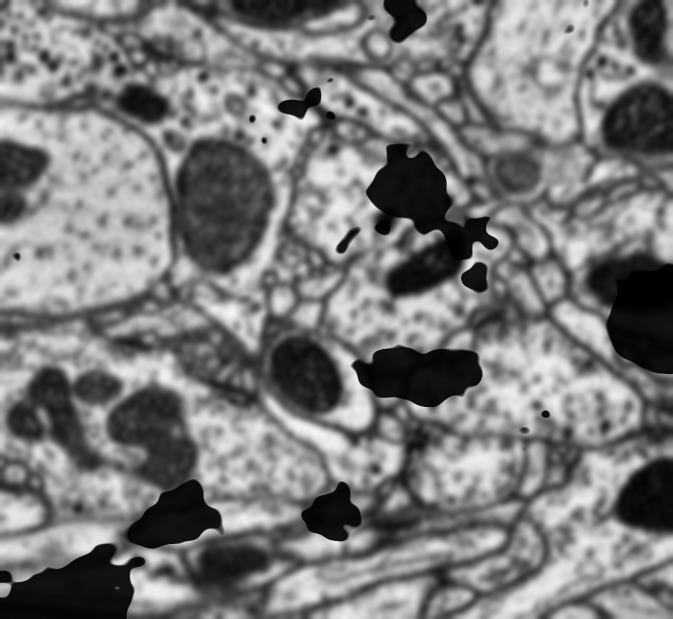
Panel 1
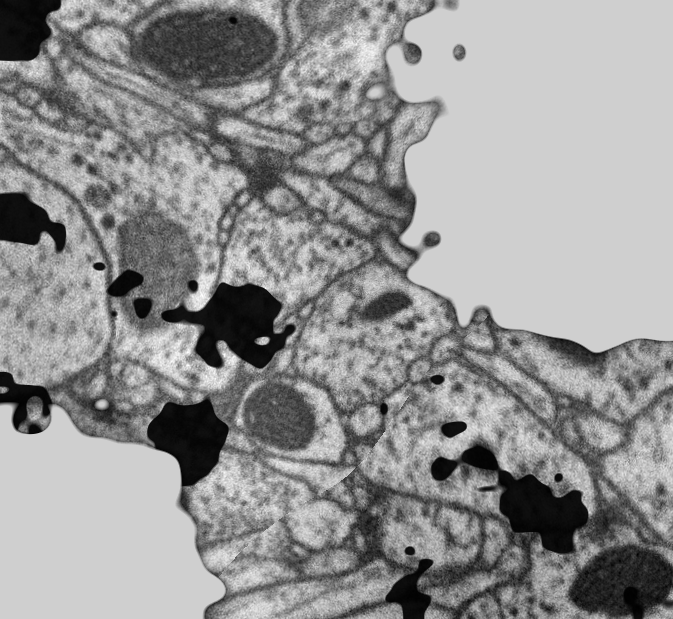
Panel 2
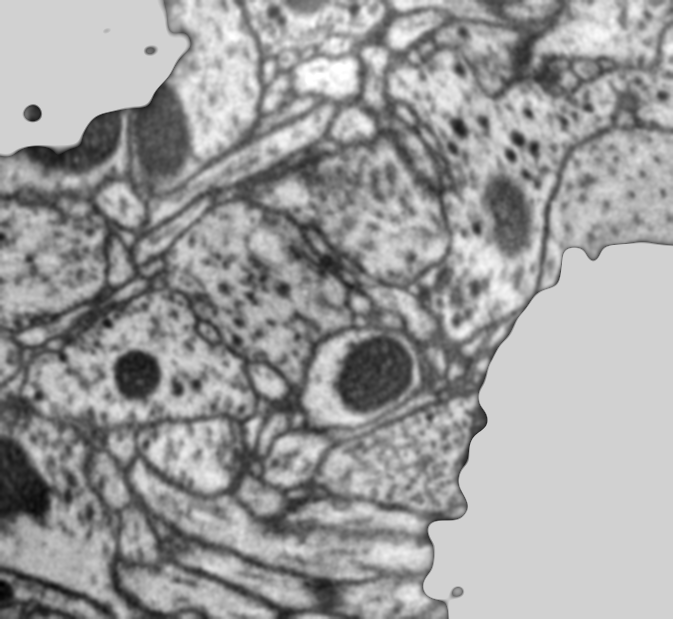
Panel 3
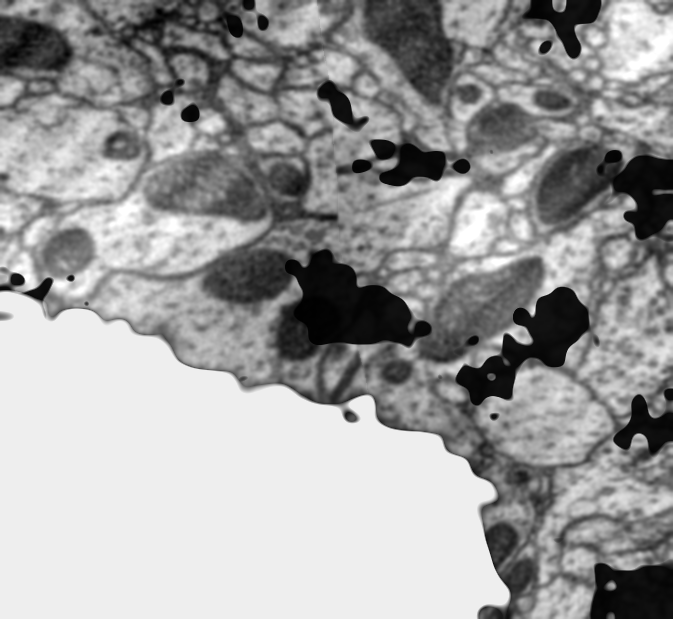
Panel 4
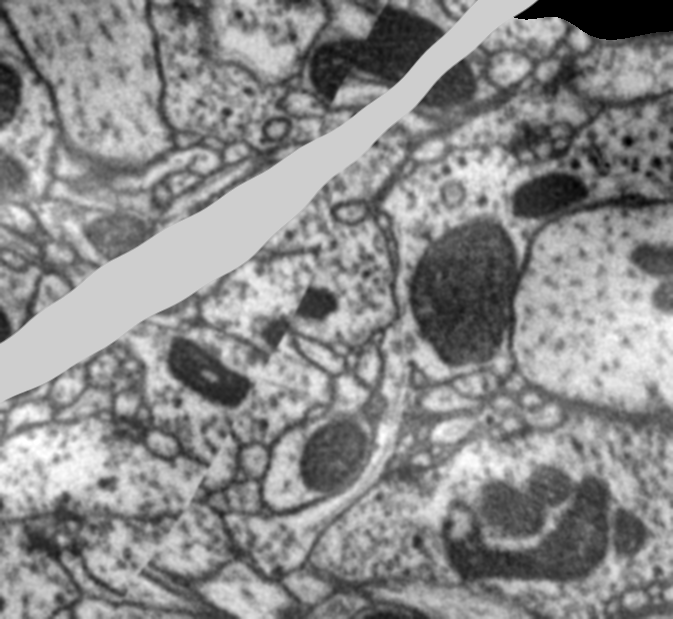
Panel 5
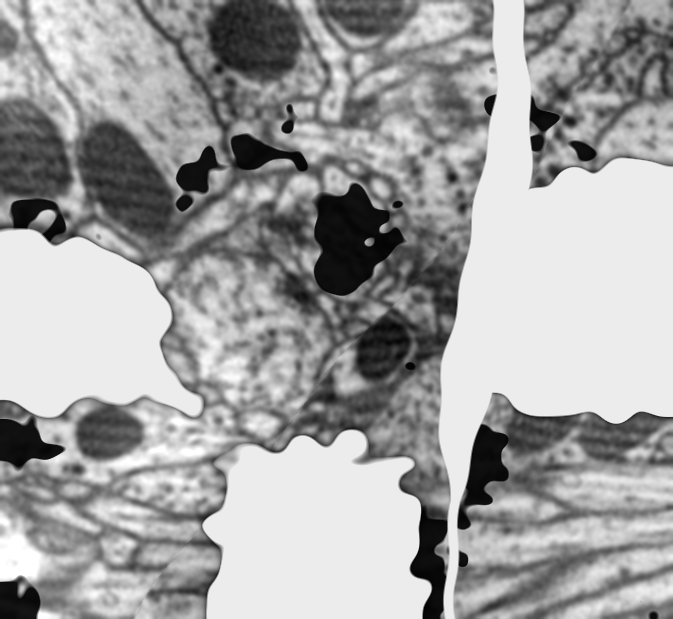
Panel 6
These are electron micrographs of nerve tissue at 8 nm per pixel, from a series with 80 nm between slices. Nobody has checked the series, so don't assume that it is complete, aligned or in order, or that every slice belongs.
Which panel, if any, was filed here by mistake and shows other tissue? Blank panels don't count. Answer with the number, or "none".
4

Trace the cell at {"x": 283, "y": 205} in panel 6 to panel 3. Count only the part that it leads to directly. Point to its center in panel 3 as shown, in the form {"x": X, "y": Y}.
{"x": 350, "y": 123}

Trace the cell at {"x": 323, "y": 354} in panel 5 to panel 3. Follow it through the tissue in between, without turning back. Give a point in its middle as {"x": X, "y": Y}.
{"x": 423, "y": 329}

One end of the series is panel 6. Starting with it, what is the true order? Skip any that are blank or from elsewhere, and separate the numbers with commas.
6, 3, 2, 1, 5

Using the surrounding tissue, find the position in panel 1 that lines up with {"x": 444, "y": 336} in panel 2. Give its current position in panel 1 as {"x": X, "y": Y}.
{"x": 487, "y": 309}

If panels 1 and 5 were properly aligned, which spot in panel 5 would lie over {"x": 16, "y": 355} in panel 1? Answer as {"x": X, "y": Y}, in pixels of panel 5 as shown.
{"x": 626, "y": 450}

